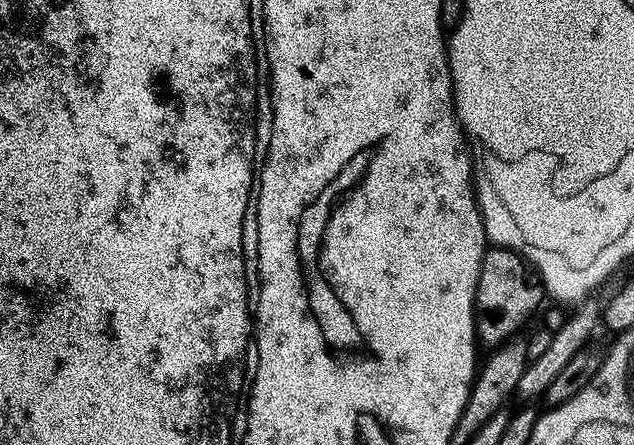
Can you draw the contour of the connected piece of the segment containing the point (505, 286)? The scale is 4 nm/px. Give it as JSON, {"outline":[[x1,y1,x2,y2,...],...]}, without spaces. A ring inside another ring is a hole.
{"outline":[[491,246,482,258,474,294,476,335,481,346,493,349,501,347,506,340,515,338,521,332,518,330,525,325,526,318,541,305,542,299,544,300,544,288,537,270,515,251]]}

